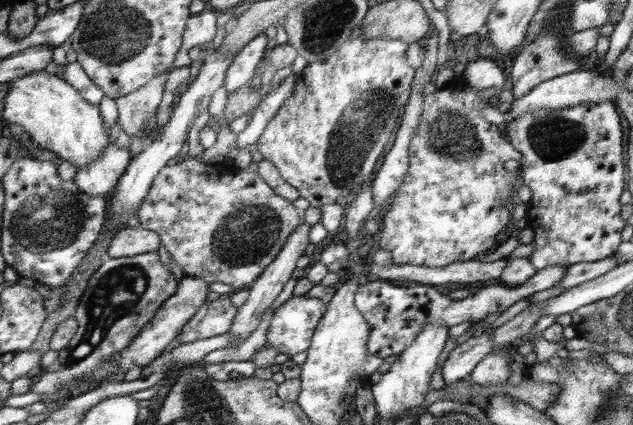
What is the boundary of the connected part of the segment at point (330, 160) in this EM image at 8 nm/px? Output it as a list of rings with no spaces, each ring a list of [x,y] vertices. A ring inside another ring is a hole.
[[[358,37],[353,40],[346,40],[338,51],[322,61],[309,63],[297,75],[296,84],[294,85],[292,96],[287,98],[287,101],[277,110],[275,119],[268,123],[264,134],[260,136],[256,145],[257,151],[262,155],[264,161],[271,161],[273,165],[283,176],[284,180],[295,187],[300,192],[300,197],[304,197],[310,202],[312,207],[320,207],[322,204],[334,203],[341,195],[345,197],[354,197],[352,193],[359,193],[362,189],[362,183],[368,181],[368,177],[372,175],[380,155],[386,151],[386,145],[393,145],[394,133],[396,133],[396,121],[398,117],[404,113],[404,105],[408,102],[410,97],[410,81],[414,77],[414,69],[407,59],[408,43],[400,41],[400,39],[366,39],[366,37]]]

